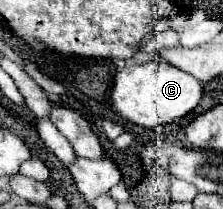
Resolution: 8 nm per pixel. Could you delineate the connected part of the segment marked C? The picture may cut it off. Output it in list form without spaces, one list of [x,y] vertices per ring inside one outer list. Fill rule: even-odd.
[[[151,60],[145,64],[125,66],[115,72],[111,96],[109,96],[109,110],[137,126],[153,128],[159,124],[169,124],[187,112],[191,112],[201,100],[201,82],[191,74],[173,68],[173,64],[165,60]]]

